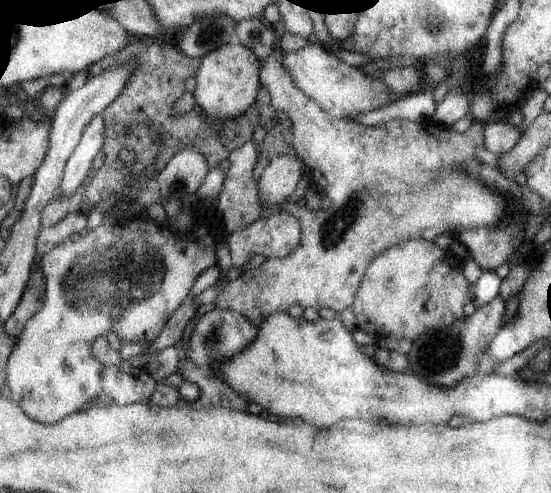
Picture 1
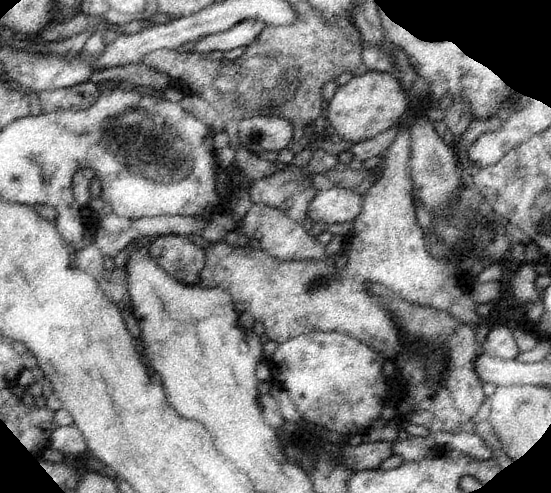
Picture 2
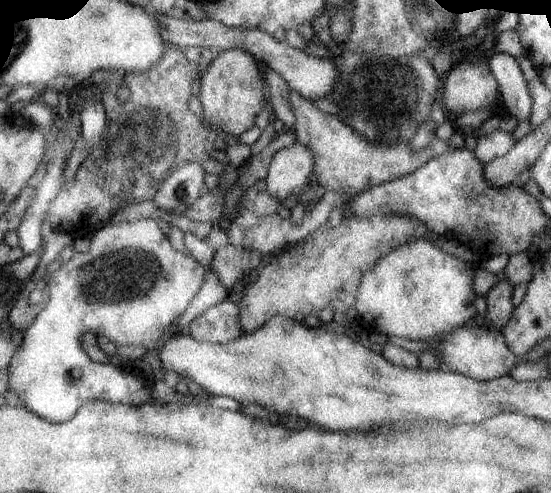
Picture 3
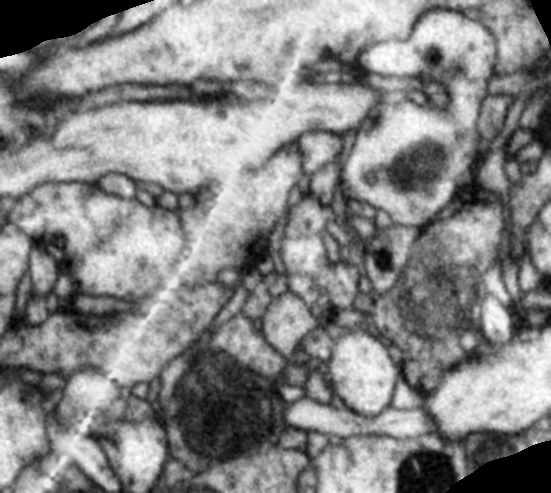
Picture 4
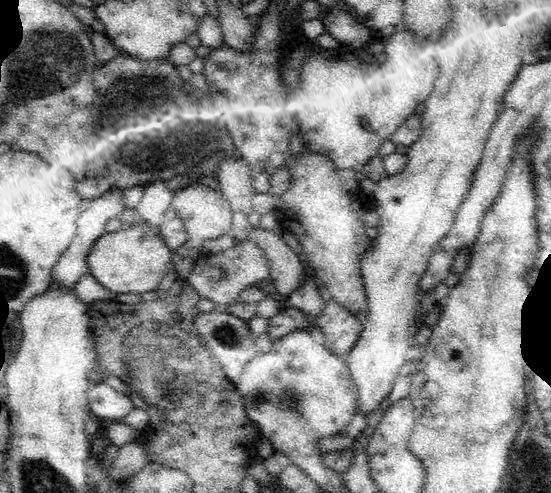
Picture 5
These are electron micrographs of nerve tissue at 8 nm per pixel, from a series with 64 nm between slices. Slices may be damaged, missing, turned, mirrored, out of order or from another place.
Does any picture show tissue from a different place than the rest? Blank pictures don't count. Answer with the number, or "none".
none

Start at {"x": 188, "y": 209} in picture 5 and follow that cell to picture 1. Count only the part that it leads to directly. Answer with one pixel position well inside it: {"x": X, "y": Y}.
{"x": 279, "y": 180}

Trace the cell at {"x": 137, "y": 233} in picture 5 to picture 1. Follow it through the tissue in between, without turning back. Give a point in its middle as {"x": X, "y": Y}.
{"x": 228, "y": 83}

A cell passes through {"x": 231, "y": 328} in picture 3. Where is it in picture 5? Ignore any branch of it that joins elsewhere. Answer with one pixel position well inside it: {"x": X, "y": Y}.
{"x": 341, "y": 327}

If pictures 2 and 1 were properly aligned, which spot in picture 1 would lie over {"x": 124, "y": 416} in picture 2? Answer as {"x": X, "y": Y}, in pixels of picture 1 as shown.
{"x": 304, "y": 472}

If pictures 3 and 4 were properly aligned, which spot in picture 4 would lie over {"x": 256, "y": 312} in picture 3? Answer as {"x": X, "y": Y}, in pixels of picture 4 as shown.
{"x": 277, "y": 172}

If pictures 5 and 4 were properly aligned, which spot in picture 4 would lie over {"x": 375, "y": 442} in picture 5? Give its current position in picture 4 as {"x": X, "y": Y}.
{"x": 416, "y": 70}

